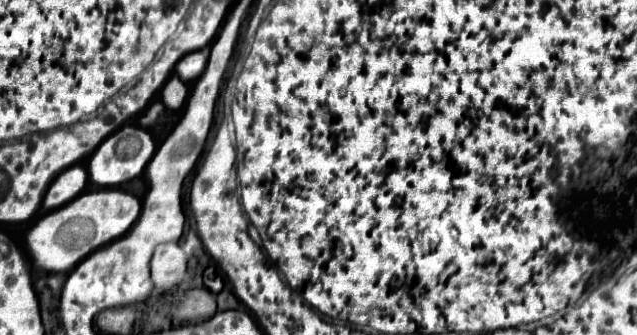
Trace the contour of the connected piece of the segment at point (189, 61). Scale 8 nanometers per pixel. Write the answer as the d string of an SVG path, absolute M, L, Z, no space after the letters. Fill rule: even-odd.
M193 51L189 55L185 55L177 67L175 67L175 73L181 77L181 81L185 83L193 83L201 77L205 65L207 65L207 59L209 59L209 51L205 55L205 51Z

